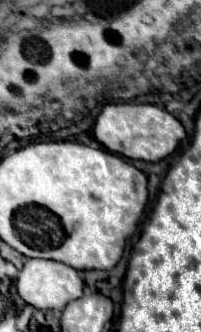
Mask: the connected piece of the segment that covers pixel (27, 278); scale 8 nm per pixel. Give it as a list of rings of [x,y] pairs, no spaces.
[[[28,258],[16,280],[16,288],[18,288],[20,298],[38,310],[62,310],[70,300],[82,298],[84,282],[82,282],[78,270],[74,270],[62,262]]]

